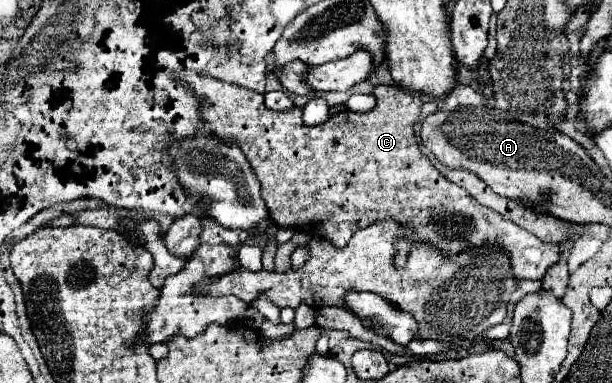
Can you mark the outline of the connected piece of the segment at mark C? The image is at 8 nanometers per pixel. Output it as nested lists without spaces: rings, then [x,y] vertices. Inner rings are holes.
[[[193,72],[181,74],[199,96],[205,96],[205,122],[211,124],[213,134],[219,138],[235,140],[245,154],[249,166],[253,168],[257,180],[261,182],[261,196],[267,204],[269,218],[279,228],[291,228],[307,232],[315,238],[329,240],[335,248],[345,248],[351,236],[375,224],[377,220],[391,218],[397,224],[411,230],[411,236],[401,236],[395,244],[395,266],[401,268],[407,262],[413,244],[427,244],[439,248],[443,256],[457,256],[469,248],[499,244],[507,252],[513,276],[517,280],[533,278],[541,280],[549,266],[559,258],[557,244],[545,244],[531,232],[519,228],[511,220],[505,220],[493,208],[487,208],[473,200],[473,196],[459,184],[447,180],[427,156],[421,154],[413,126],[421,114],[421,92],[411,92],[401,86],[381,86],[381,100],[367,114],[357,112],[339,112],[333,114],[327,122],[317,126],[305,126],[301,120],[301,108],[291,108],[285,112],[269,110],[263,104],[263,94],[245,90],[221,80],[207,76],[197,76]]]

